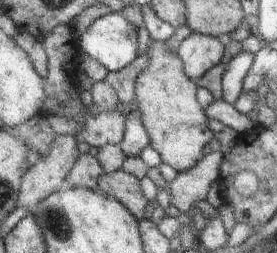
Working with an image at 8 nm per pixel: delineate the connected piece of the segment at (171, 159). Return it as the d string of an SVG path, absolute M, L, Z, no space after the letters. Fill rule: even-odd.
M153 41L149 48L150 62L136 78L134 88L135 99L138 102L136 108L142 112L142 121L145 122L145 128L149 130L151 145L159 153L162 162L173 166L178 173L182 173L199 164L197 160L201 158L205 144L214 137L214 132L211 132L207 126L207 118L197 98L196 83L185 74L181 59L168 48L166 42Z

